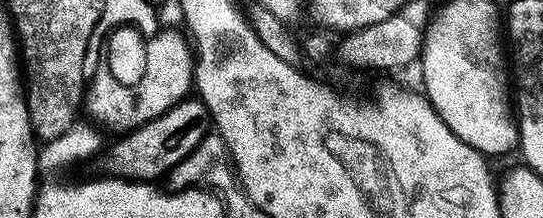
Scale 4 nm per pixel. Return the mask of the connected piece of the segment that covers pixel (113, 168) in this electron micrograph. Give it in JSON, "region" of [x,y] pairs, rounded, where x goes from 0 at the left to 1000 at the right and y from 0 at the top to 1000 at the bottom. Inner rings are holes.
{"region":[[[343,445],[324,472],[308,518],[271,555],[247,601],[225,615],[223,638],[201,697],[184,716],[193,761],[192,798],[212,821],[234,821],[249,839],[280,844],[282,821],[302,826],[322,757],[339,748],[346,711],[365,688],[378,624],[387,615],[385,509],[363,445]],[[193,711],[193,716],[192,716]]]}

